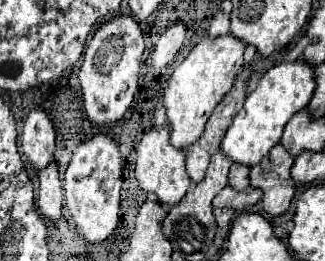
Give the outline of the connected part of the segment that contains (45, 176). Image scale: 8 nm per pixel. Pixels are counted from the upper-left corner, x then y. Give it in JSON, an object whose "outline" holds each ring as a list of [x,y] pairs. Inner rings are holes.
{"outline":[[[52,162],[40,172],[40,190],[38,190],[38,210],[46,216],[48,222],[56,224],[62,212],[62,184],[58,178],[58,166]]]}

